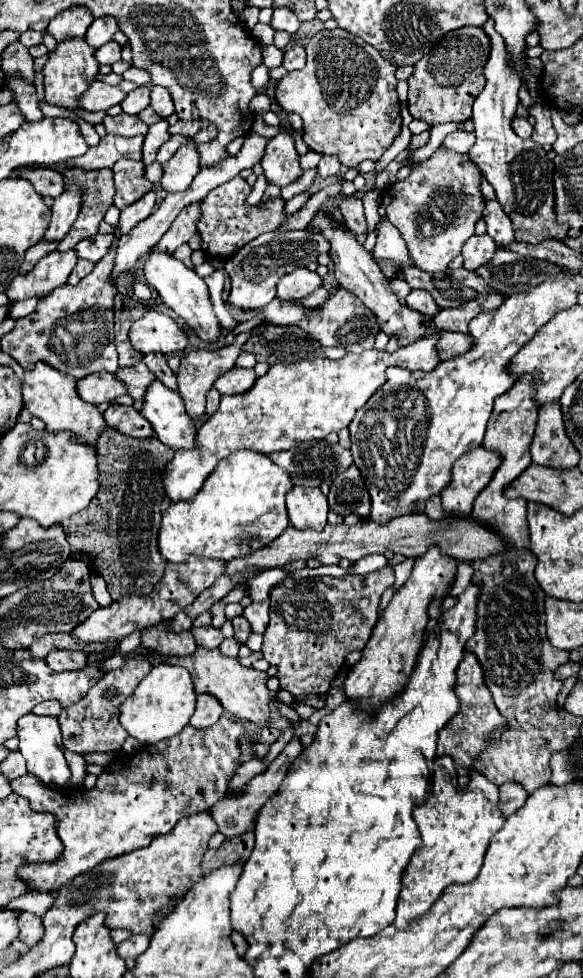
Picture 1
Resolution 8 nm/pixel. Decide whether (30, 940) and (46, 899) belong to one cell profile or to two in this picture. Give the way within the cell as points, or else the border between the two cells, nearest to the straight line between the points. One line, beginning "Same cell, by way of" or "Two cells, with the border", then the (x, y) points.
Two cells, with the border (20, 913), (27, 911), (31, 914), (36, 914), (37, 916), (39, 916), (39, 918), (42, 919)

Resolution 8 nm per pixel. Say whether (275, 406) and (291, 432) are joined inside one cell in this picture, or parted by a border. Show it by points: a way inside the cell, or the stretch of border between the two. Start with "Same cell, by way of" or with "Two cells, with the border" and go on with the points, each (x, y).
Same cell, by way of (282, 420)

